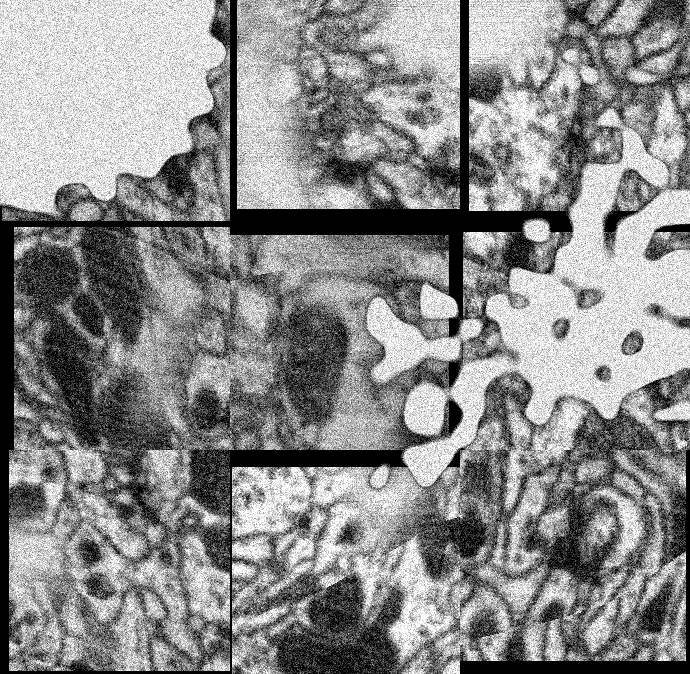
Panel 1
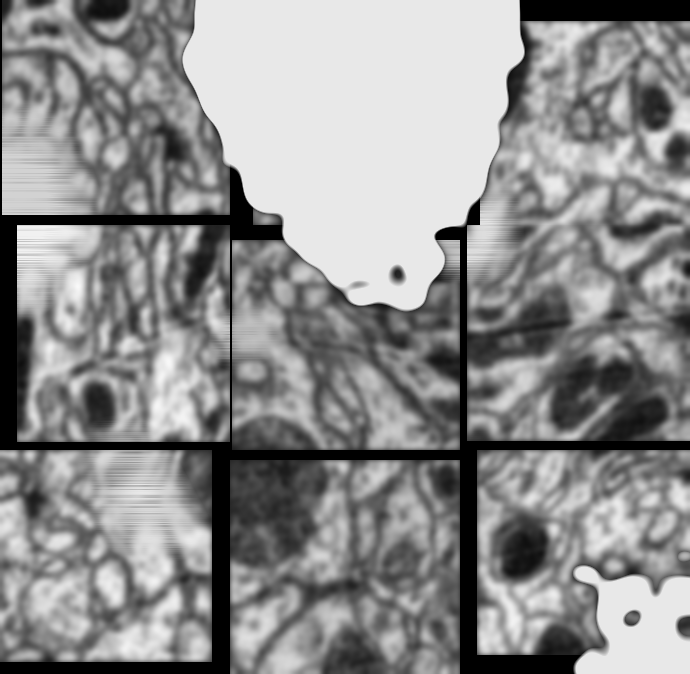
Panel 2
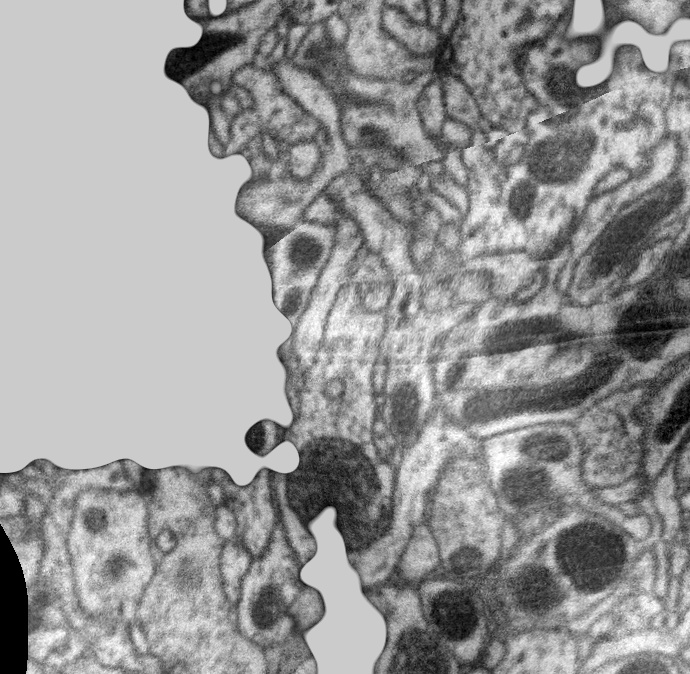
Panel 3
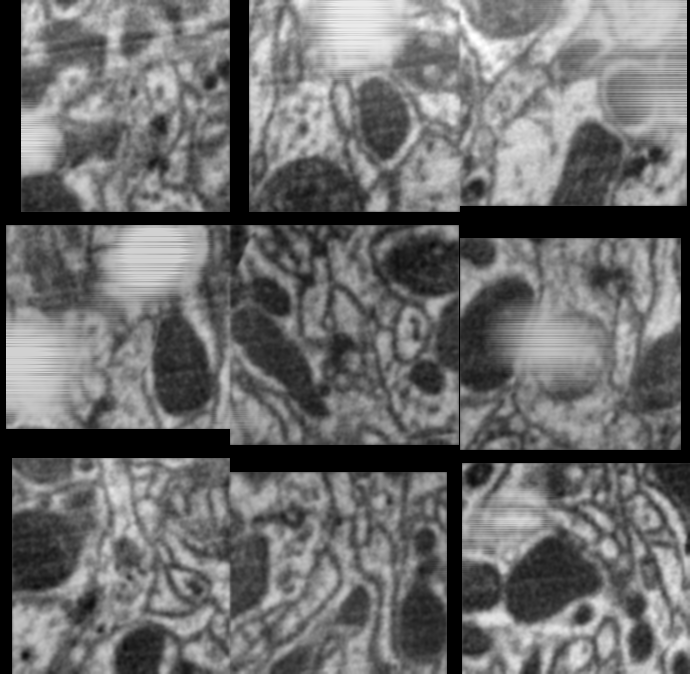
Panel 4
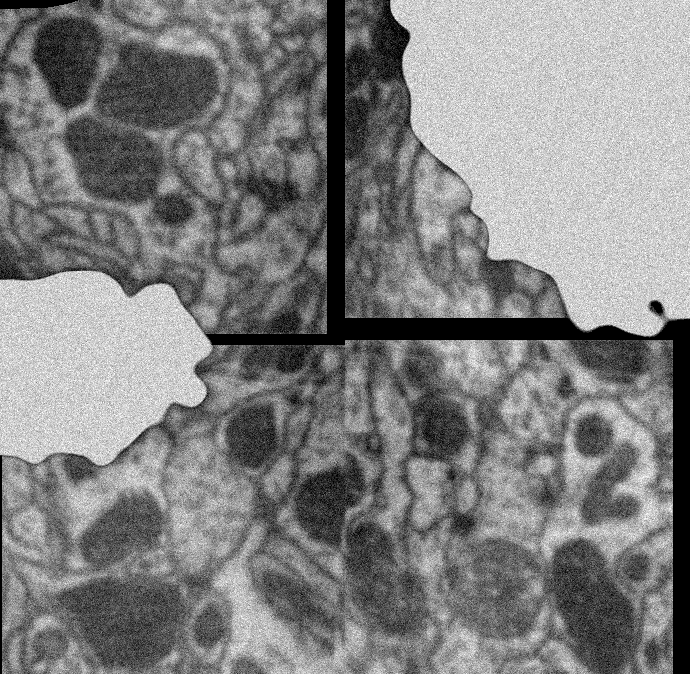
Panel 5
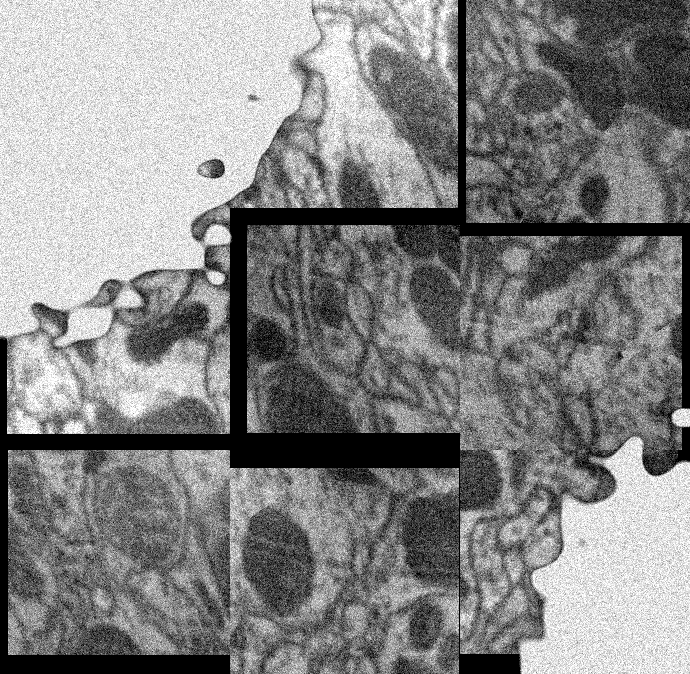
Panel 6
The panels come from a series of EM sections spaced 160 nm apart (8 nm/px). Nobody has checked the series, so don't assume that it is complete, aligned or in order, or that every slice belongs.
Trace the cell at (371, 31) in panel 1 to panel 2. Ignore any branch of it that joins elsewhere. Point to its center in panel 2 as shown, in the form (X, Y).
(58, 541)

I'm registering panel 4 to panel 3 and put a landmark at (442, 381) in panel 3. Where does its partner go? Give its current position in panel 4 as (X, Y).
(413, 82)

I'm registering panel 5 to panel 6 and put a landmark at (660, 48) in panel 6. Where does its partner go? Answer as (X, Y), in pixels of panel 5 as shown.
(143, 568)

